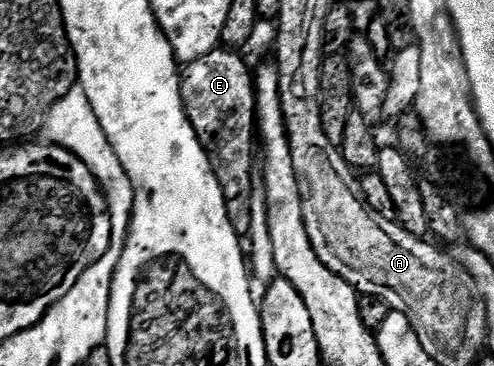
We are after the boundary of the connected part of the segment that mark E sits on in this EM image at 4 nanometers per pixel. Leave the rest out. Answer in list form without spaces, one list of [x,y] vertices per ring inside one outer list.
[[[217,49],[211,51],[210,53],[206,53],[206,57],[198,57],[198,61],[194,61],[193,63],[187,64],[183,68],[181,77],[180,77],[180,92],[182,93],[182,97],[184,98],[184,112],[188,115],[188,123],[194,129],[194,133],[198,137],[198,141],[200,144],[204,146],[204,151],[208,154],[208,160],[210,161],[210,165],[214,169],[214,177],[218,177],[218,185],[222,189],[222,193],[224,194],[224,199],[228,203],[228,216],[230,217],[230,225],[234,225],[234,233],[241,237],[246,237],[250,233],[250,205],[252,204],[252,196],[254,194],[254,188],[252,188],[252,139],[254,143],[254,136],[257,134],[258,131],[258,120],[256,117],[256,84],[254,82],[254,71],[253,68],[248,68],[248,63],[246,60],[243,59],[241,52],[236,49]]]

